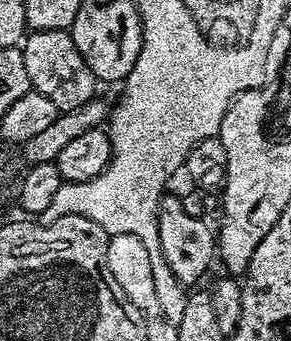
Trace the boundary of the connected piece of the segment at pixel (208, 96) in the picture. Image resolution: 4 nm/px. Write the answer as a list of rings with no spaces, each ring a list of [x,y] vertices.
[[[142,17],[142,49],[136,58],[136,66],[127,74],[122,97],[118,105],[113,105],[108,116],[108,133],[111,142],[110,163],[103,172],[91,180],[79,184],[63,183],[52,198],[52,204],[41,215],[43,221],[59,220],[62,216],[83,216],[96,222],[108,234],[132,234],[140,238],[144,248],[148,250],[148,257],[152,268],[152,278],[155,280],[157,301],[160,302],[165,318],[172,325],[178,325],[184,315],[184,306],[188,295],[187,289],[172,274],[166,264],[164,254],[160,250],[158,237],[158,201],[167,191],[166,183],[185,165],[190,149],[201,140],[217,137],[220,126],[224,122],[224,114],[230,109],[230,104],[242,92],[250,88],[258,88],[268,76],[266,65],[270,60],[270,44],[275,38],[263,40],[262,52],[256,60],[252,60],[250,68],[236,74],[232,80],[222,82],[220,86],[190,86],[188,68],[176,62],[176,54],[168,48],[168,36],[176,30],[172,18]]]

